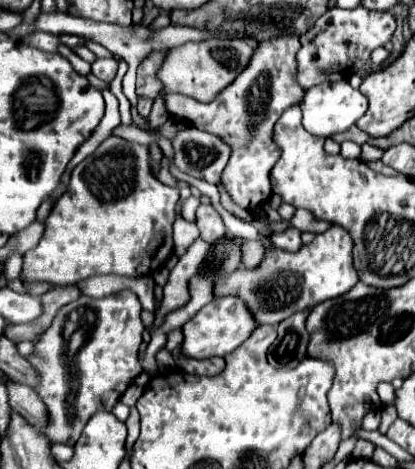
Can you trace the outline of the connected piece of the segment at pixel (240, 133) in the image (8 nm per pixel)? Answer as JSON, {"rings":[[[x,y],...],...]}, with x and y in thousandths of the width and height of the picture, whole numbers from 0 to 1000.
{"rings":[[[670,75],[646,87],[622,87],[598,143],[506,220],[482,220],[443,203],[405,207],[405,237],[448,254],[472,275],[535,292],[559,313],[559,335],[535,369],[530,390],[569,437],[617,450],[651,420],[651,365],[670,339],[670,318],[655,305],[655,271],[675,245],[728,215],[733,194],[708,168],[713,113],[723,104],[718,75]]]}

